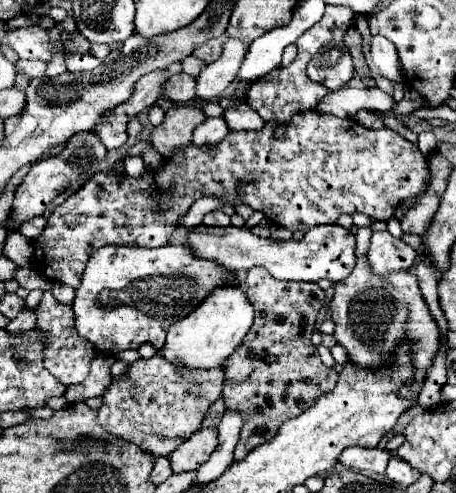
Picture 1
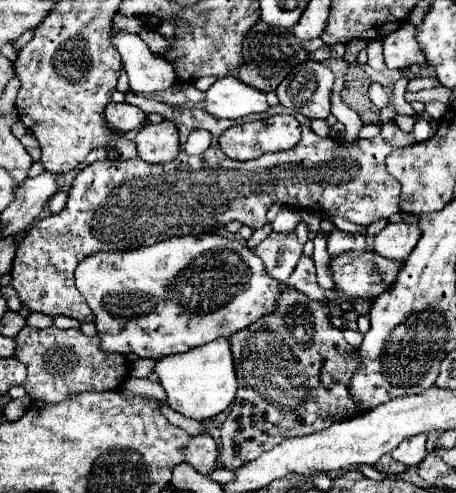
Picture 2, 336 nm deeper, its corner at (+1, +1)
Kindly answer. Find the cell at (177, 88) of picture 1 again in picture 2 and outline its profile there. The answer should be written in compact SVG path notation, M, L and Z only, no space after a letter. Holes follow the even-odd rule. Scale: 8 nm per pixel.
M108 103L104 109L104 121L114 133L128 133L146 121L146 113L140 107L128 103Z

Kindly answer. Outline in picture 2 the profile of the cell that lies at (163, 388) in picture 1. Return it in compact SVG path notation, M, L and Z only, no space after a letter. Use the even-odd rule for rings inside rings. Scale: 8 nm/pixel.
M208 433L194 437L186 447L186 463L192 463L202 475L210 475L218 467L218 443Z

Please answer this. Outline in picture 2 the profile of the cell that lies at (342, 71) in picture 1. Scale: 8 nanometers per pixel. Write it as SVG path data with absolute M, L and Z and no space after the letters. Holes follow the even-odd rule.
M310 59L292 69L292 73L278 85L276 95L280 105L294 109L308 119L328 119L332 83L332 71Z

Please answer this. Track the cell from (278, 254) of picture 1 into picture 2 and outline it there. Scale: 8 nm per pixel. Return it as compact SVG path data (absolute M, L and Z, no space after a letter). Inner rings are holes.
M350 251L332 257L330 269L334 273L336 289L344 291L344 295L350 299L362 297L374 301L396 283L402 263L384 259L374 251Z

